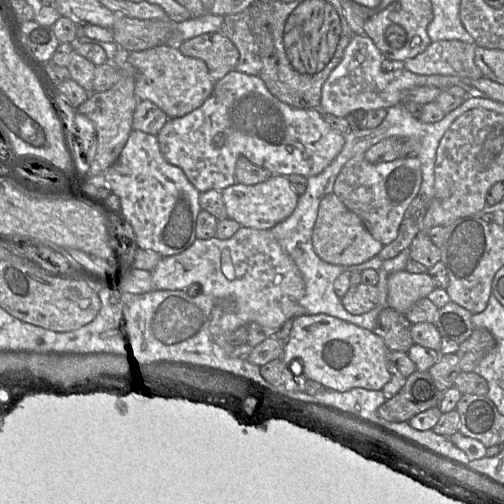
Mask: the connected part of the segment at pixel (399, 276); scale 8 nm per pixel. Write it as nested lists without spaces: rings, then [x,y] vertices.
[[[393,272],[387,279],[387,305],[405,315],[420,299],[427,298],[436,285],[427,273]]]

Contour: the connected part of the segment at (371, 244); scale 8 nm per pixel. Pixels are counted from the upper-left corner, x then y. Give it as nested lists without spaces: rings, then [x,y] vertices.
[[[334,192],[325,195],[320,201],[318,216],[313,228],[312,243],[314,251],[323,261],[342,266],[363,263],[377,256],[384,247]]]

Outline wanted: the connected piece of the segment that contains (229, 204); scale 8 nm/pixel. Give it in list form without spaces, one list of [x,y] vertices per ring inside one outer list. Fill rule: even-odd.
[[[273,175],[267,181],[255,185],[235,183],[222,190],[222,196],[228,218],[236,220],[242,227],[257,229],[271,229],[289,217],[299,197],[288,178],[283,175]]]

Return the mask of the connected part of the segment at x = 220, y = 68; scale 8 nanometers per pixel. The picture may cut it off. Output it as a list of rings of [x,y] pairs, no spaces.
[[[204,33],[176,45],[187,57],[202,60],[214,82],[234,70],[239,59],[235,45],[222,33]]]

